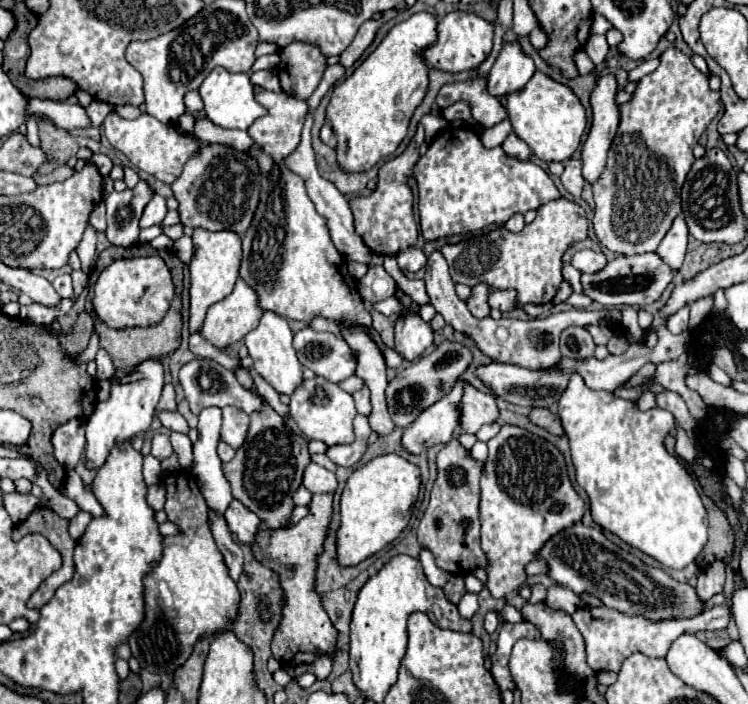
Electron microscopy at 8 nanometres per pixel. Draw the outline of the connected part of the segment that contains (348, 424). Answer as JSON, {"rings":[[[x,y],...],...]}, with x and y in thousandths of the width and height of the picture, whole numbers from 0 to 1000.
{"rings":[[[433,536],[406,538],[401,550],[388,561],[388,592],[401,607],[409,624],[425,624],[436,632],[455,632],[473,626],[473,607],[471,595],[476,589],[476,578],[471,561],[457,555],[449,544],[436,541]]]}

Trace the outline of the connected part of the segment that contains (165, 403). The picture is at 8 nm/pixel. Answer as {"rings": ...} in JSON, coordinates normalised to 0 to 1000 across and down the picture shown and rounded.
{"rings":[[[227,544],[219,547],[219,555],[217,555],[217,564],[211,570],[211,578],[209,578],[211,587],[217,584],[235,584],[235,567],[233,567],[233,550]]]}

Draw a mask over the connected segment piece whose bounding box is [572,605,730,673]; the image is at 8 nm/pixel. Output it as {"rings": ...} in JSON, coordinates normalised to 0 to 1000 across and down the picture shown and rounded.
{"rings":[[[960,859],[952,862],[925,879],[885,879],[882,885],[872,885],[869,879],[861,876],[840,876],[829,868],[818,868],[813,862],[794,862],[794,865],[783,865],[775,862],[765,879],[770,885],[770,891],[775,893],[781,913],[786,919],[786,945],[794,947],[794,953],[826,953],[832,939],[856,925],[866,933],[888,933],[896,913],[912,902],[912,899],[933,899],[933,896],[957,896],[957,893],[968,893],[973,888],[973,876],[976,868],[971,859]]]}

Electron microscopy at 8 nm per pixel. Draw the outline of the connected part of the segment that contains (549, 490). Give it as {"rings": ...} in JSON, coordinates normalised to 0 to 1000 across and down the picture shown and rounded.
{"rings":[[[674,604],[663,621],[652,626],[652,652],[647,658],[644,669],[644,709],[642,709],[642,743],[644,743],[644,783],[650,786],[652,803],[647,805],[652,822],[650,822],[650,837],[658,842],[658,848],[676,848],[679,842],[687,842],[698,837],[703,828],[703,803],[717,791],[717,783],[727,777],[738,760],[746,760],[749,754],[765,749],[778,732],[783,729],[783,714],[781,709],[767,697],[762,678],[759,678],[759,663],[754,655],[754,646],[749,638],[687,604]]]}

